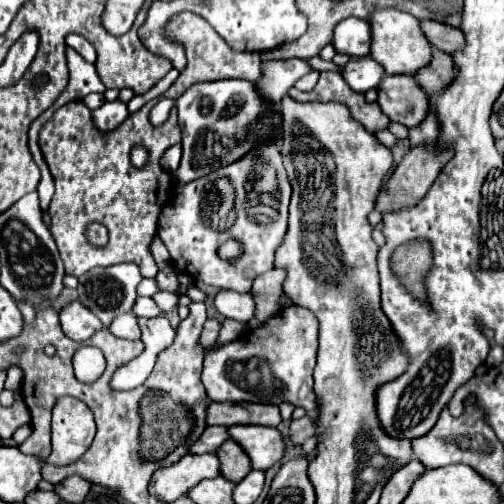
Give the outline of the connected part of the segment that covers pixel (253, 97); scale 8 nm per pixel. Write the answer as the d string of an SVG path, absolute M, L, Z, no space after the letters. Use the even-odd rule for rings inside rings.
M221 79L221 81L201 81L191 85L177 101L179 127L183 133L183 157L175 171L179 183L189 183L199 179L217 167L225 167L247 151L251 151L257 141L263 141L267 133L273 133L273 125L281 125L281 119L273 117L255 93L255 85L243 79Z

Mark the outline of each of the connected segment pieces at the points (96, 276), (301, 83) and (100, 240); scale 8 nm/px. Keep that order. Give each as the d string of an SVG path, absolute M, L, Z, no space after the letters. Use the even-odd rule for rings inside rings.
M119 263L119 265L111 265L111 267L97 267L97 269L91 269L89 273L81 275L79 277L79 287L77 287L77 293L79 293L79 301L91 311L95 313L95 317L99 317L99 321L109 327L109 323L113 321L115 315L119 313L127 313L131 311L133 303L135 303L135 287L137 283L141 281L141 273L139 273L139 267L133 265L133 263Z
M311 71L311 73L303 75L303 77L295 83L295 87L297 87L297 89L301 89L301 91L311 91L311 89L315 87L317 79L319 79L319 71Z
M91 223L87 225L87 241L95 247L101 247L103 243L107 243L107 229L101 223Z

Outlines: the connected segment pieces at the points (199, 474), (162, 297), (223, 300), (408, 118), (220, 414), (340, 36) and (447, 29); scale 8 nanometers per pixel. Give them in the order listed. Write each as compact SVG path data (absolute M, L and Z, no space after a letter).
M187 453L175 465L157 469L151 477L151 493L161 501L175 501L203 479L219 475L219 459L213 453L191 455Z
M159 291L153 295L153 301L157 301L159 309L165 313L165 311L171 311L177 307L177 295L171 295L171 293L165 293L165 291Z
M219 291L215 295L215 309L227 319L247 323L253 319L255 303L253 303L253 297L249 293L239 295L235 291Z
M387 75L377 87L377 103L391 121L415 127L427 113L429 97L411 75Z
M209 403L207 425L267 425L277 427L281 423L281 413L277 405L263 403Z
M349 17L335 27L333 47L337 53L349 57L363 57L369 55L369 43L371 43L371 27L363 19Z
M421 21L421 27L423 27L423 35L427 37L427 41L437 49L453 53L455 49L463 45L461 29L455 29L451 25L443 25L437 21Z

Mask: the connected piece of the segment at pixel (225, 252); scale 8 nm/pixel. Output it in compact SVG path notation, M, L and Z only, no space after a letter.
M235 239L225 241L225 243L219 247L219 255L221 255L225 261L237 261L237 259L243 255L243 245L239 245L239 241L235 241Z

